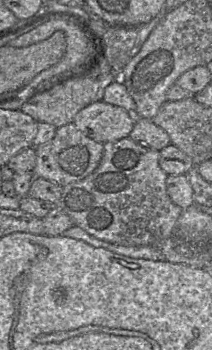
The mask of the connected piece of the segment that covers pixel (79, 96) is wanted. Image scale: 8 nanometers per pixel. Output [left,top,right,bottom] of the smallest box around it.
[20,58,116,127]

